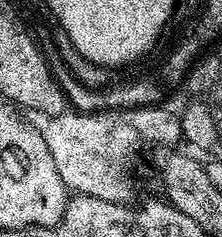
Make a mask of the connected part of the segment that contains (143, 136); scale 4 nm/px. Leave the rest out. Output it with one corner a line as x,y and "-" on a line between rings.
166,107
123,108
120,112
76,112
65,110
56,116
41,114
37,110
26,110
25,119
45,138
45,146
49,146
49,154
53,154
53,163
57,166
57,174
61,174
61,182
72,193
80,196
92,196
121,204
132,199
131,184
123,173
123,167
130,156
138,154
142,148
154,149
156,146
175,146
180,143
181,129
179,116
166,112

